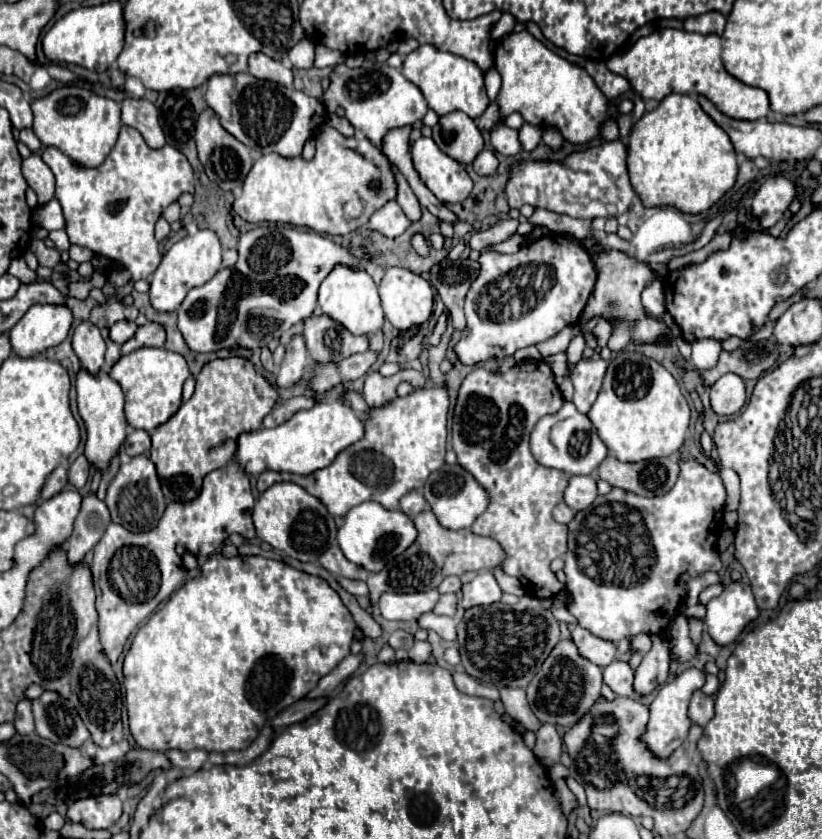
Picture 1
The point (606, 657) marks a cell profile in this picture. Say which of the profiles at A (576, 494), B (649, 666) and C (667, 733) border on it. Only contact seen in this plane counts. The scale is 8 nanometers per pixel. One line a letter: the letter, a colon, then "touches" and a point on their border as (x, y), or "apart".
A: apart
B: apart
C: apart

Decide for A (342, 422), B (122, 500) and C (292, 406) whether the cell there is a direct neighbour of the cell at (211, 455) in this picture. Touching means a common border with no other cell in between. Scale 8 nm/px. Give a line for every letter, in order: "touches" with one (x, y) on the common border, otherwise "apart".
A: touches (238, 437)
B: touches (158, 478)
C: touches (269, 412)

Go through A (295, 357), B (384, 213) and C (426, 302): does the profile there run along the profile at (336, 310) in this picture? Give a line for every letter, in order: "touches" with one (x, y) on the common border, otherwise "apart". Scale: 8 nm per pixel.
A: apart
B: apart
C: touches (380, 302)

